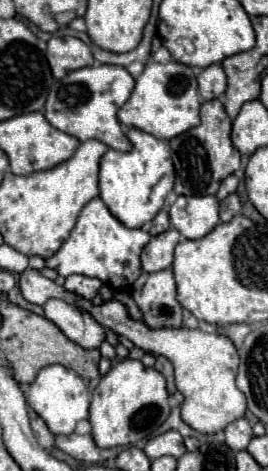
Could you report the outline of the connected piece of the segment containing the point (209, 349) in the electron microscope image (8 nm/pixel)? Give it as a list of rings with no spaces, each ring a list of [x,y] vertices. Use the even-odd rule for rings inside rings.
[[[27,268],[21,274],[21,292],[23,298],[33,304],[45,304],[51,298],[63,300],[79,310],[89,312],[103,328],[109,328],[111,332],[129,338],[137,348],[143,352],[165,356],[173,368],[175,368],[175,384],[177,390],[185,396],[185,402],[181,406],[181,418],[187,422],[193,430],[211,434],[217,430],[223,430],[229,422],[241,418],[247,410],[245,406],[245,394],[235,386],[235,376],[239,368],[239,354],[235,344],[221,334],[209,334],[203,330],[191,330],[191,328],[149,328],[145,322],[133,320],[129,316],[129,310],[123,302],[111,298],[101,304],[93,304],[91,300],[65,290],[63,286],[57,286],[53,280],[39,274],[39,270]]]

